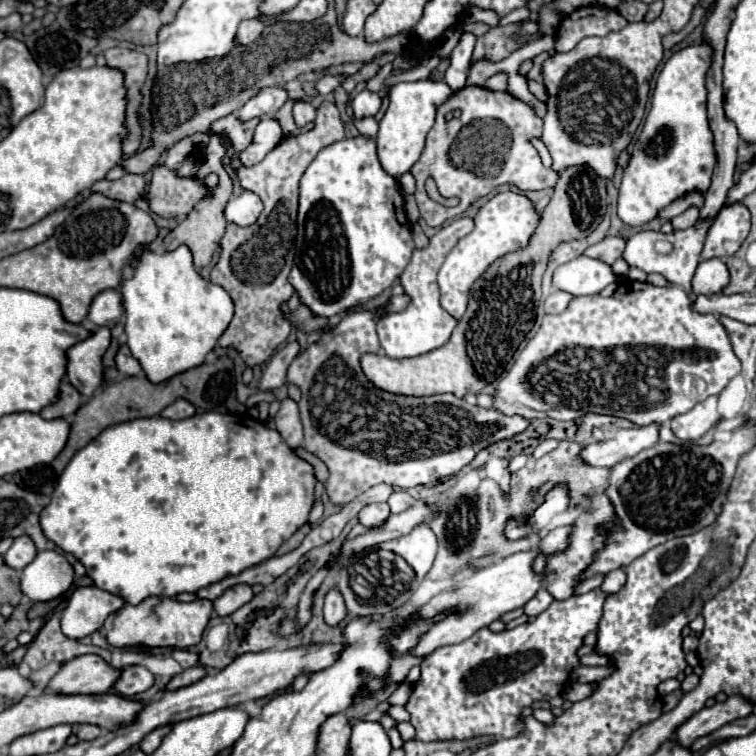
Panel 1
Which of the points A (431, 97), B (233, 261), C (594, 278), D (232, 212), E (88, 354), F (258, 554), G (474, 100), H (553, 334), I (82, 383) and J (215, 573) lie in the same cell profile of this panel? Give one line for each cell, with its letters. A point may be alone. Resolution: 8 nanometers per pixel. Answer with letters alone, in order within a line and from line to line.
A
B
C
D
E I
F J
G
H

